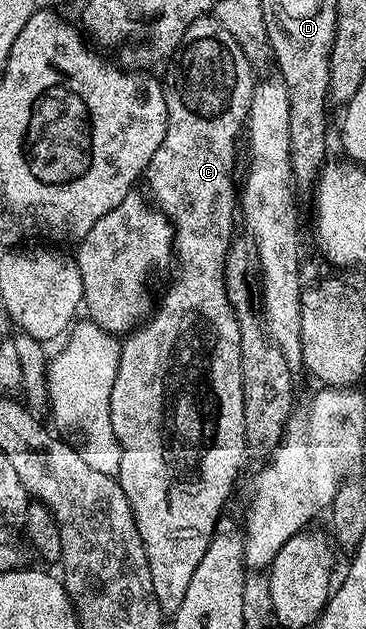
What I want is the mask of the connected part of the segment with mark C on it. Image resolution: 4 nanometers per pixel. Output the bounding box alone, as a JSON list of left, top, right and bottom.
[111,17,256,613]

